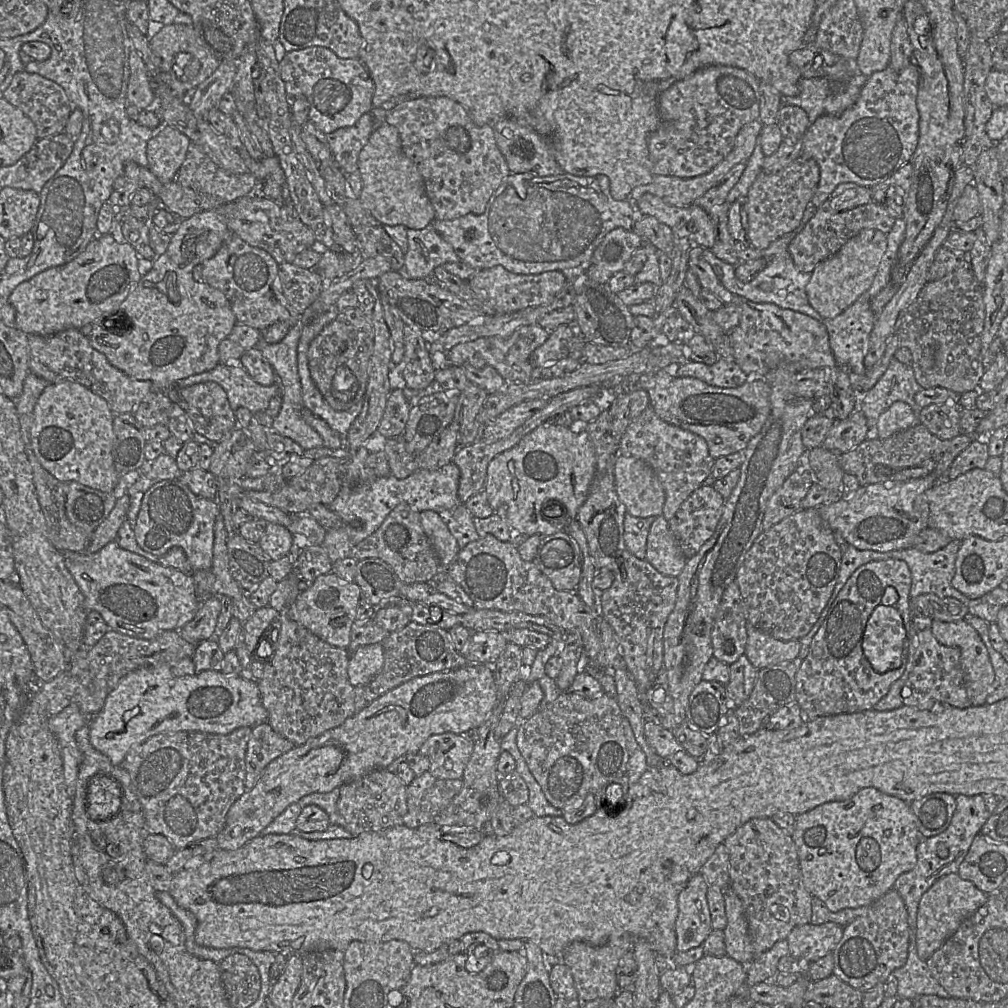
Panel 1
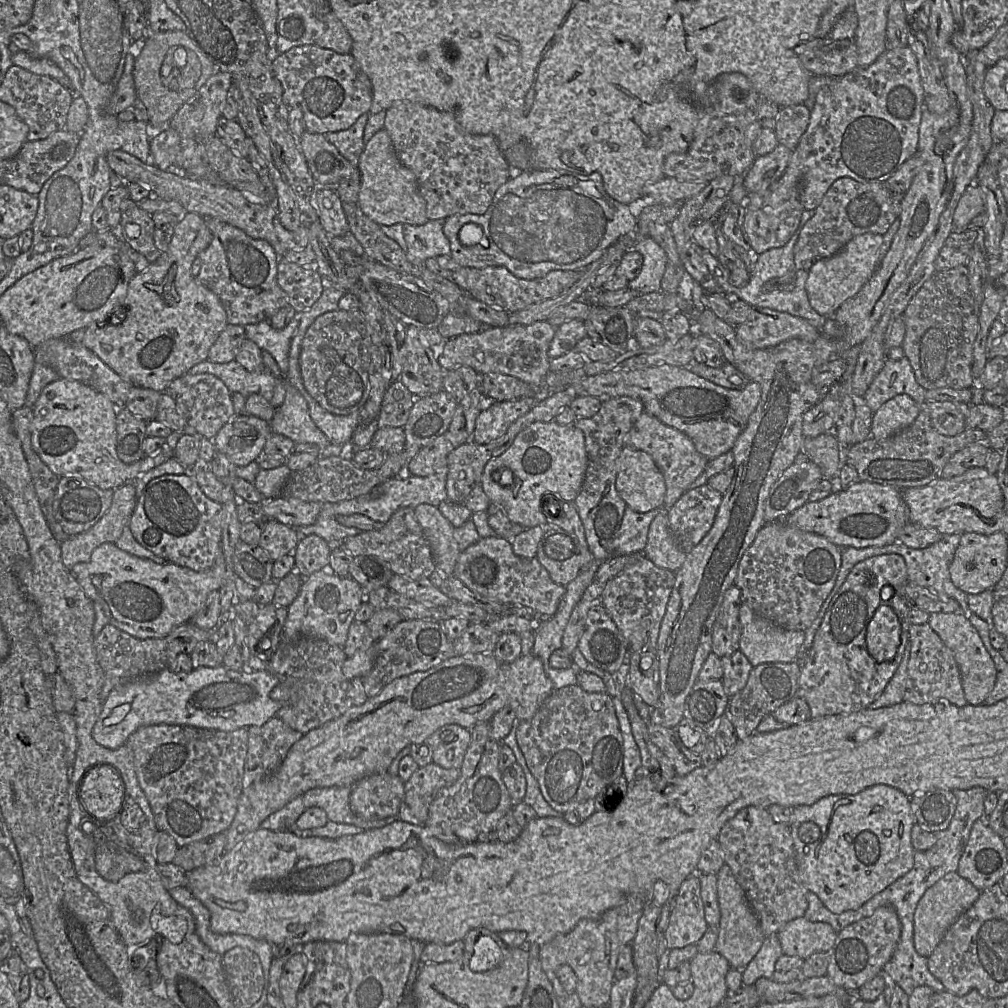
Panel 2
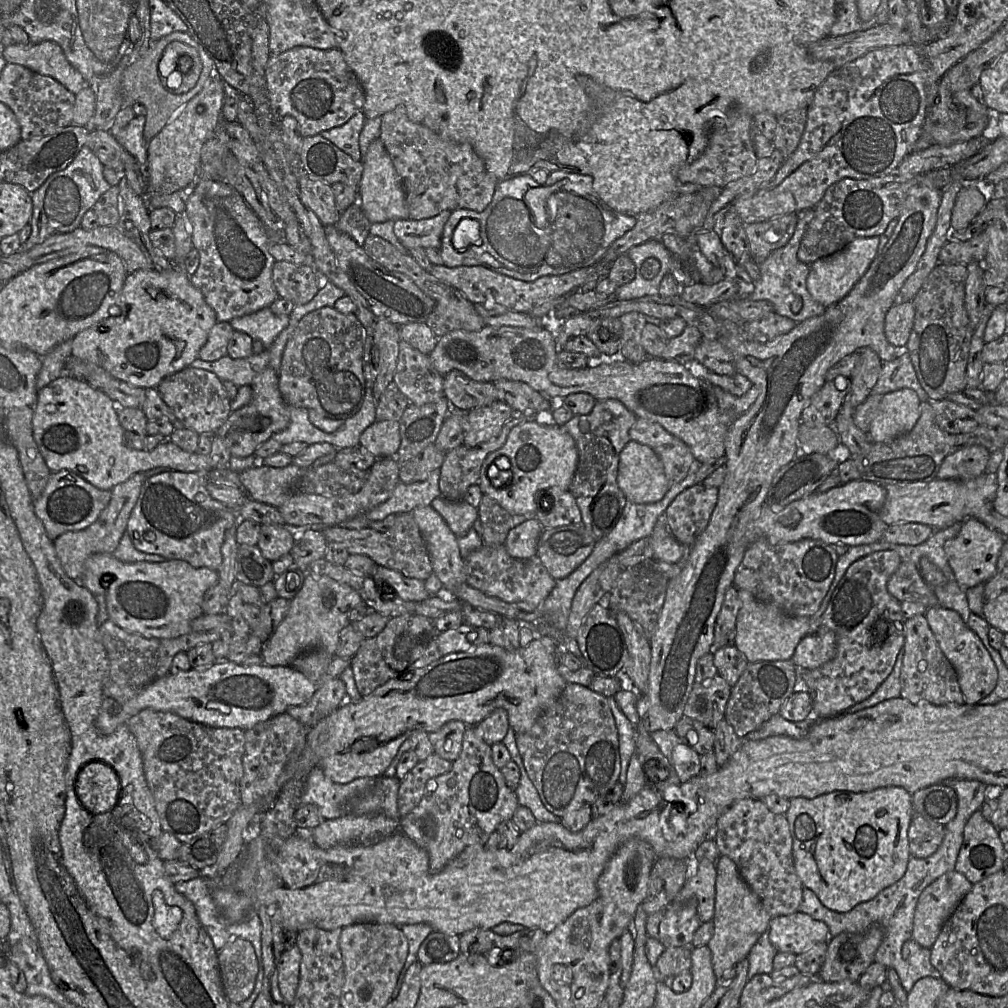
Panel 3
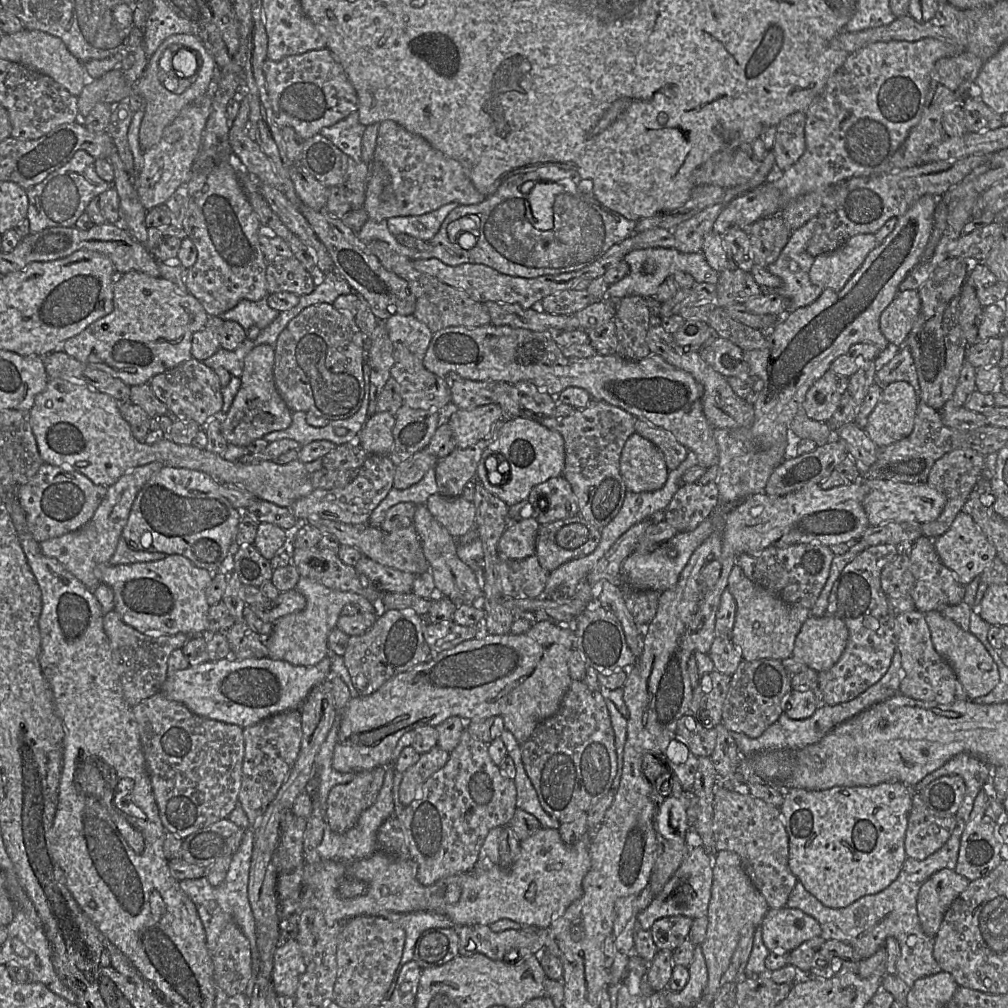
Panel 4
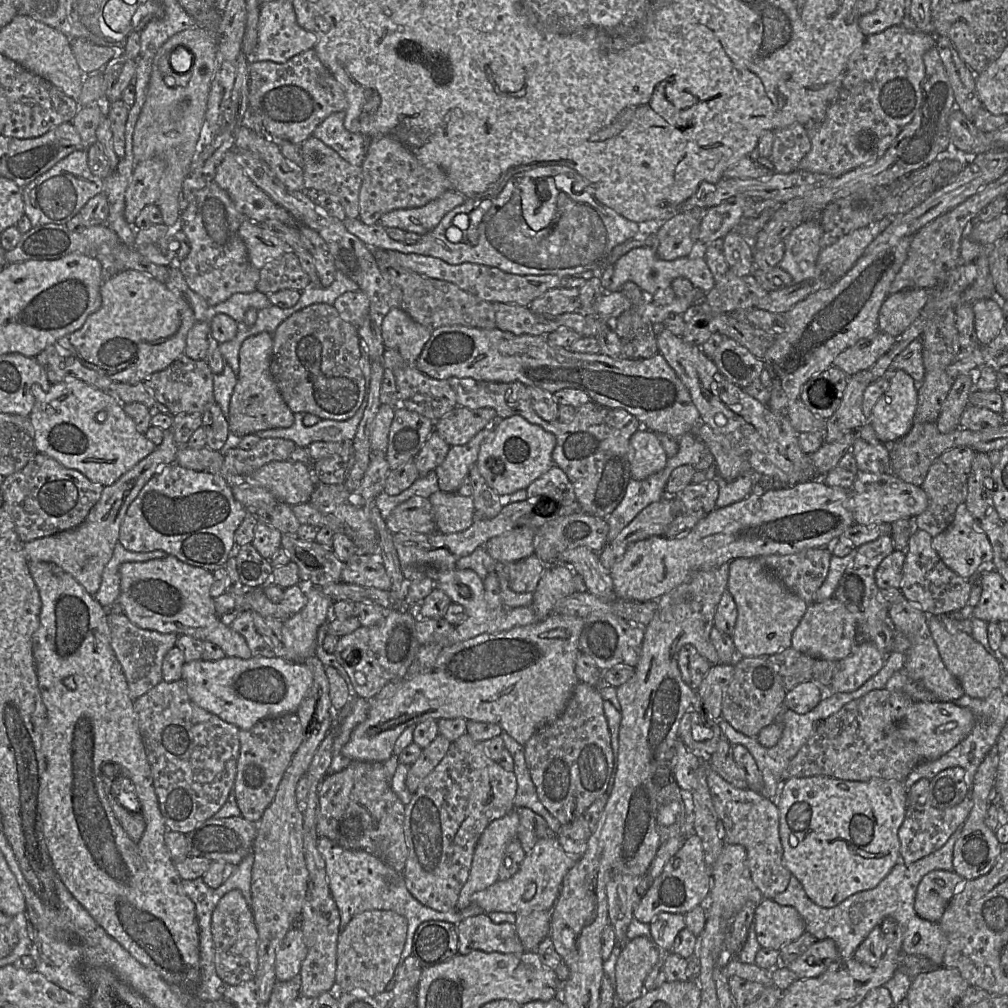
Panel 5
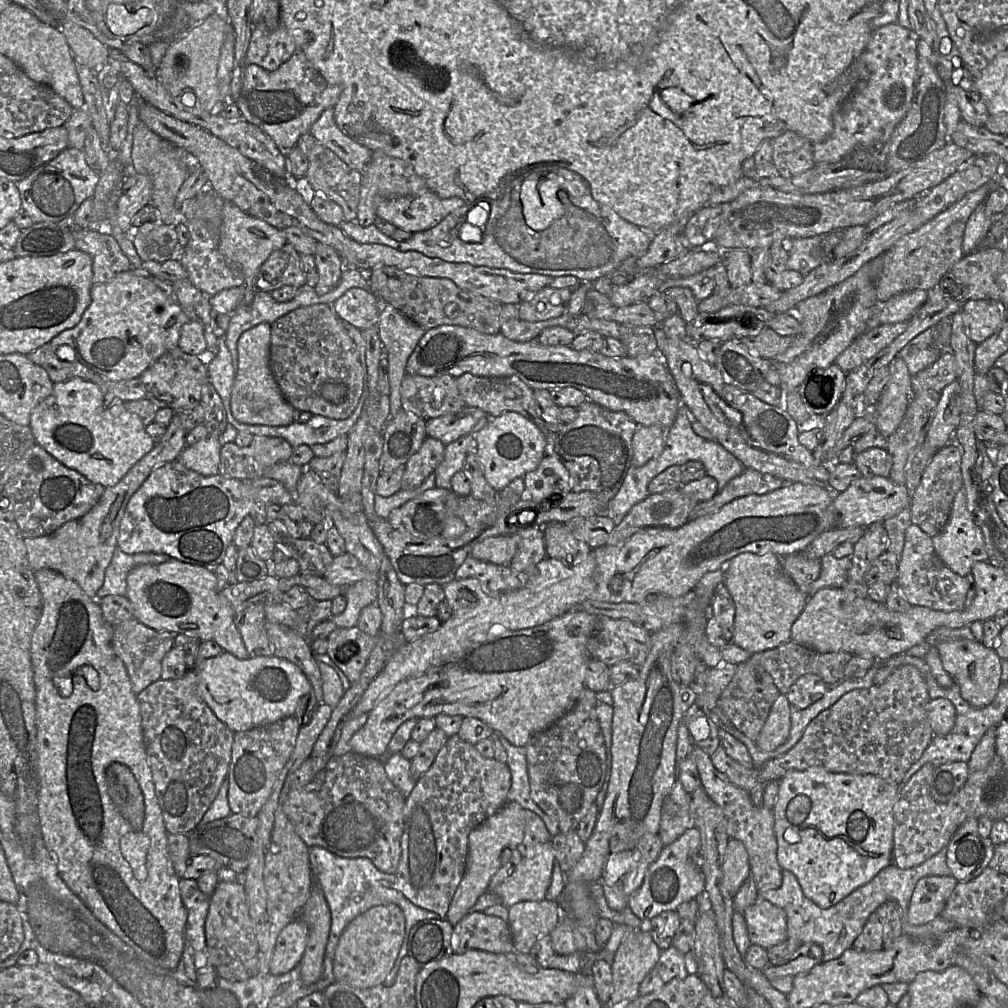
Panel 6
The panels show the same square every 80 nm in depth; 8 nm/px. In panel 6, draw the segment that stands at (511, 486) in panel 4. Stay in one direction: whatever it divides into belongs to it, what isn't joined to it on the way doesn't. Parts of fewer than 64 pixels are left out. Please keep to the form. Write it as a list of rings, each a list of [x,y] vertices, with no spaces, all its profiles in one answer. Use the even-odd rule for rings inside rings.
[[[506,412],[489,418],[487,425],[477,434],[477,459],[488,484],[501,491],[516,478],[536,470],[545,456],[546,438],[530,420],[517,412]]]

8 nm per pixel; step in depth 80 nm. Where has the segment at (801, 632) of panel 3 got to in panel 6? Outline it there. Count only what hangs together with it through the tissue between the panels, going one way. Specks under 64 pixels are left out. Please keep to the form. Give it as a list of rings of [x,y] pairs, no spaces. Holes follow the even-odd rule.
[[[749,552],[737,555],[724,568],[724,585],[736,608],[732,643],[754,654],[776,648],[791,640],[791,627],[803,611],[808,595],[803,594],[785,573],[779,556],[771,552],[763,555]]]

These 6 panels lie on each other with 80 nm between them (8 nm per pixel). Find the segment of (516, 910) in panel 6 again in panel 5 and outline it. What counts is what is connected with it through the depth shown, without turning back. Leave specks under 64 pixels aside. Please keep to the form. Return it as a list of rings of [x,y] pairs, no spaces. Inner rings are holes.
[[[551,911],[517,914],[514,925],[525,952],[536,952],[542,940],[550,936]]]

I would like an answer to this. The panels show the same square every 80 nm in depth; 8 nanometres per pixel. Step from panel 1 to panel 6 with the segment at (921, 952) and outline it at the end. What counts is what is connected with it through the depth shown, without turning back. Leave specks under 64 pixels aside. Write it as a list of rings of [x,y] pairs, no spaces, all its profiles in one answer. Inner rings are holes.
[[[953,875],[921,878],[910,901],[907,921],[912,925],[922,925],[938,917],[957,883]]]

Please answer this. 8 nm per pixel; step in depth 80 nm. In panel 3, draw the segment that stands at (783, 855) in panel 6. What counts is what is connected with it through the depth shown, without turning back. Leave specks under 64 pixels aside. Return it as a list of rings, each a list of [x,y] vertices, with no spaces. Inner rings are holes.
[[[886,786],[866,792],[837,790],[808,799],[789,799],[785,817],[792,836],[793,860],[804,887],[812,890],[821,903],[837,912],[848,912],[874,898],[899,881],[911,857],[908,829],[914,814],[912,794],[902,787]]]

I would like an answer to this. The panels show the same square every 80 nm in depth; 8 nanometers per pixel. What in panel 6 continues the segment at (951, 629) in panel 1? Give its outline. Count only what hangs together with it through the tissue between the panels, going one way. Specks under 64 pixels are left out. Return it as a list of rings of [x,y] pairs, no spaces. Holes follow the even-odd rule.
[[[953,639],[940,642],[937,650],[944,670],[958,686],[965,701],[972,707],[982,708],[994,700],[1001,686],[1001,658],[994,649],[989,649],[976,640]]]

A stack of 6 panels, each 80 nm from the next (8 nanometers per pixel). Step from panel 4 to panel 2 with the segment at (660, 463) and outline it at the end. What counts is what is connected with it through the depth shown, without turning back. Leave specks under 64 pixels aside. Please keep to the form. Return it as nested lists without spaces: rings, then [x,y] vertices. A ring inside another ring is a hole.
[[[624,446],[616,470],[616,489],[628,507],[646,513],[664,506],[665,479],[648,453]]]

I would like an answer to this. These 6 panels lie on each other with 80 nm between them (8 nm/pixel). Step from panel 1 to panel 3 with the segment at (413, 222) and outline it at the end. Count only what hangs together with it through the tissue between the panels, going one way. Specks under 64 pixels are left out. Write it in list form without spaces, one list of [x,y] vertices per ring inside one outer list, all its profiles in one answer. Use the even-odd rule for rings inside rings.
[[[377,138],[369,146],[366,155],[361,157],[363,174],[358,188],[358,202],[371,223],[410,219],[405,199],[402,180],[385,149],[383,142]]]

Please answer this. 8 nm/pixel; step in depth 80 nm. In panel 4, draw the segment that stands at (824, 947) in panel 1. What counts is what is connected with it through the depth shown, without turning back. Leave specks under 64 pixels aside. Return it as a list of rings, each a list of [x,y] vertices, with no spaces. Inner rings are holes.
[[[790,907],[770,908],[759,928],[763,943],[770,952],[790,952],[803,942],[821,935],[816,919]]]

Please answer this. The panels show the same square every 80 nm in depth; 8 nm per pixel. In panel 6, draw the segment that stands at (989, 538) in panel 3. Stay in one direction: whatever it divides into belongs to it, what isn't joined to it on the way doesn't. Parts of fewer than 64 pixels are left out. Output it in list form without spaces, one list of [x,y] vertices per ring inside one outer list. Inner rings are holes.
[[[962,487],[955,495],[950,515],[944,528],[935,536],[931,537],[934,550],[938,557],[953,572],[965,577],[971,573],[972,566],[977,561],[988,561],[985,543],[981,529],[972,520],[967,510],[966,494]]]

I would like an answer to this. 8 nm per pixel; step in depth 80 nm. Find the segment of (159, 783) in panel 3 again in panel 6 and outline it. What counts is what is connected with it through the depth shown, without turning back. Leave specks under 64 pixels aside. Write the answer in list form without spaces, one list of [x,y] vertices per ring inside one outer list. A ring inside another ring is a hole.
[[[189,669],[181,678],[159,679],[137,694],[147,759],[152,771],[155,793],[165,828],[170,834],[188,834],[201,821],[227,778],[234,732],[231,731],[200,698],[197,676]]]

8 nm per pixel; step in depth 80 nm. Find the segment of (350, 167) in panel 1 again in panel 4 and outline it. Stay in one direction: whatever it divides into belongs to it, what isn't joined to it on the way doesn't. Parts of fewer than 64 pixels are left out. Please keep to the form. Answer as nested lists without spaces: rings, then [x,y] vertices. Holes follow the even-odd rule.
[[[357,111],[332,126],[323,127],[319,134],[330,140],[354,161],[362,161],[362,136],[365,126],[359,122]]]

